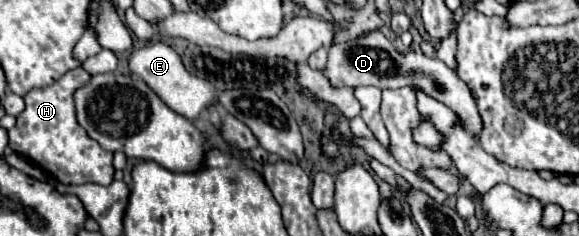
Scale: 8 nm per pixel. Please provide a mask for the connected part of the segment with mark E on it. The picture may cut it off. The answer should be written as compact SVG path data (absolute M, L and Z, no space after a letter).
M163 42L141 46L141 48L133 50L129 54L129 70L133 74L137 74L171 110L175 110L177 114L181 114L189 120L195 120L201 114L201 110L205 110L209 104L217 102L217 90L213 88L213 84L193 76L183 66L181 56Z

